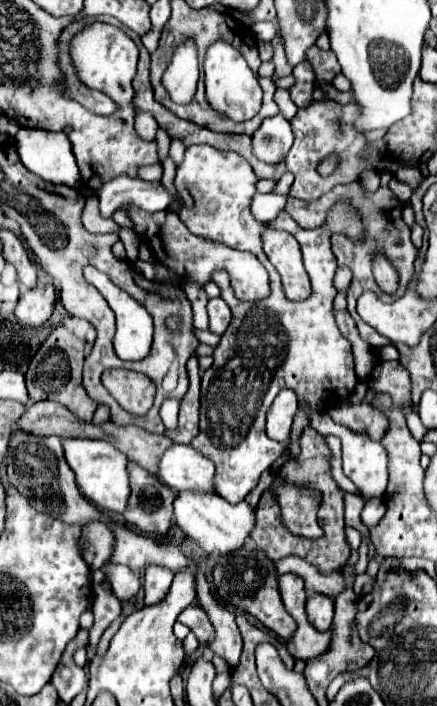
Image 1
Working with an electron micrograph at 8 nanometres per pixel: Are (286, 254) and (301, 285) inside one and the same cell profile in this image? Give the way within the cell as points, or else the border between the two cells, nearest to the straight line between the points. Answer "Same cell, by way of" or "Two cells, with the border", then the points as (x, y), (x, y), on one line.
Same cell, by way of (295, 270)

